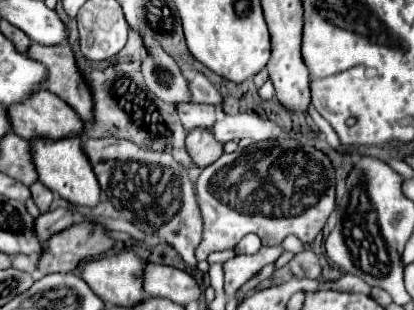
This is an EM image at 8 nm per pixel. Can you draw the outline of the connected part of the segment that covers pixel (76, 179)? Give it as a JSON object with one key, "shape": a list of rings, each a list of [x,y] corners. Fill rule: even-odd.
{"shape":[[[69,137],[69,139],[61,139],[61,141],[31,141],[33,143],[33,157],[35,157],[35,167],[37,167],[37,175],[39,181],[49,187],[53,193],[57,193],[59,197],[63,197],[65,201],[73,203],[73,205],[81,205],[81,207],[97,207],[101,201],[101,189],[97,183],[97,177],[87,161],[87,157],[83,157],[85,153],[81,151],[81,143],[79,137]]]}

